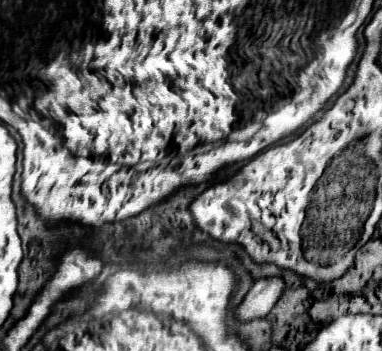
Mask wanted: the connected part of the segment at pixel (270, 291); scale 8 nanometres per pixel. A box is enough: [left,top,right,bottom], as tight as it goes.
[234,278,286,322]

